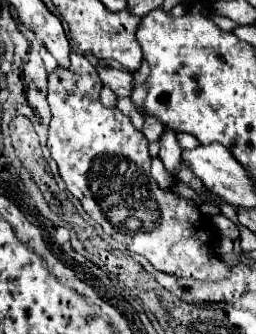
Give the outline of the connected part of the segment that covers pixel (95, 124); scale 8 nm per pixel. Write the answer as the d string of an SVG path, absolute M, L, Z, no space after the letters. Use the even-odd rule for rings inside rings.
M70 54L70 66L56 66L48 74L48 104L52 108L52 122L48 130L48 150L56 160L66 188L82 202L84 210L96 220L108 236L120 242L130 252L144 256L156 270L196 280L218 280L230 272L230 266L216 254L216 228L210 218L204 218L194 202L178 198L178 194L162 192L150 178L148 140L136 130L128 116L120 110L104 108L98 102L98 74L82 54Z

